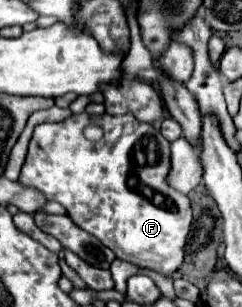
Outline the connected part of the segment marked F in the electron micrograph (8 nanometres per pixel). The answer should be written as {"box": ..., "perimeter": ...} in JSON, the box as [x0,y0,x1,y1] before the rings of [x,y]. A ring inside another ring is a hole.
{"box":[20,113,192,273],"perimeter":[[[88,113],[70,115],[60,123],[42,123],[34,129],[34,135],[28,145],[26,163],[20,173],[20,183],[40,189],[48,201],[58,201],[66,207],[68,217],[84,231],[98,237],[106,247],[114,251],[118,259],[134,263],[138,267],[148,267],[160,273],[174,273],[184,261],[184,245],[190,233],[192,209],[190,199],[178,191],[172,191],[166,183],[170,171],[170,143],[148,123],[136,121],[132,115],[114,117],[100,115],[92,117]],[[88,125],[102,127],[104,135],[98,141],[92,141],[84,135]],[[160,193],[162,203],[154,201],[154,195]]]}

